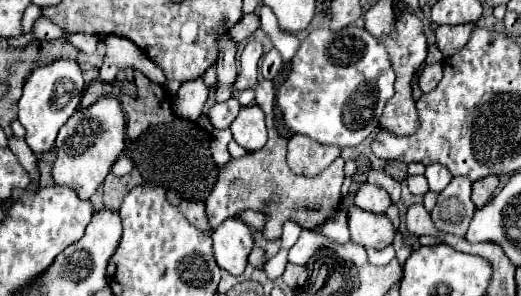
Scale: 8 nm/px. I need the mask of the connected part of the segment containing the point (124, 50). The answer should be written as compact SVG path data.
M110 35L106 37L104 43L106 43L106 57L104 57L104 65L100 67L100 81L112 83L118 69L132 67L132 69L142 71L152 81L160 85L164 83L162 71L132 41L118 35Z

